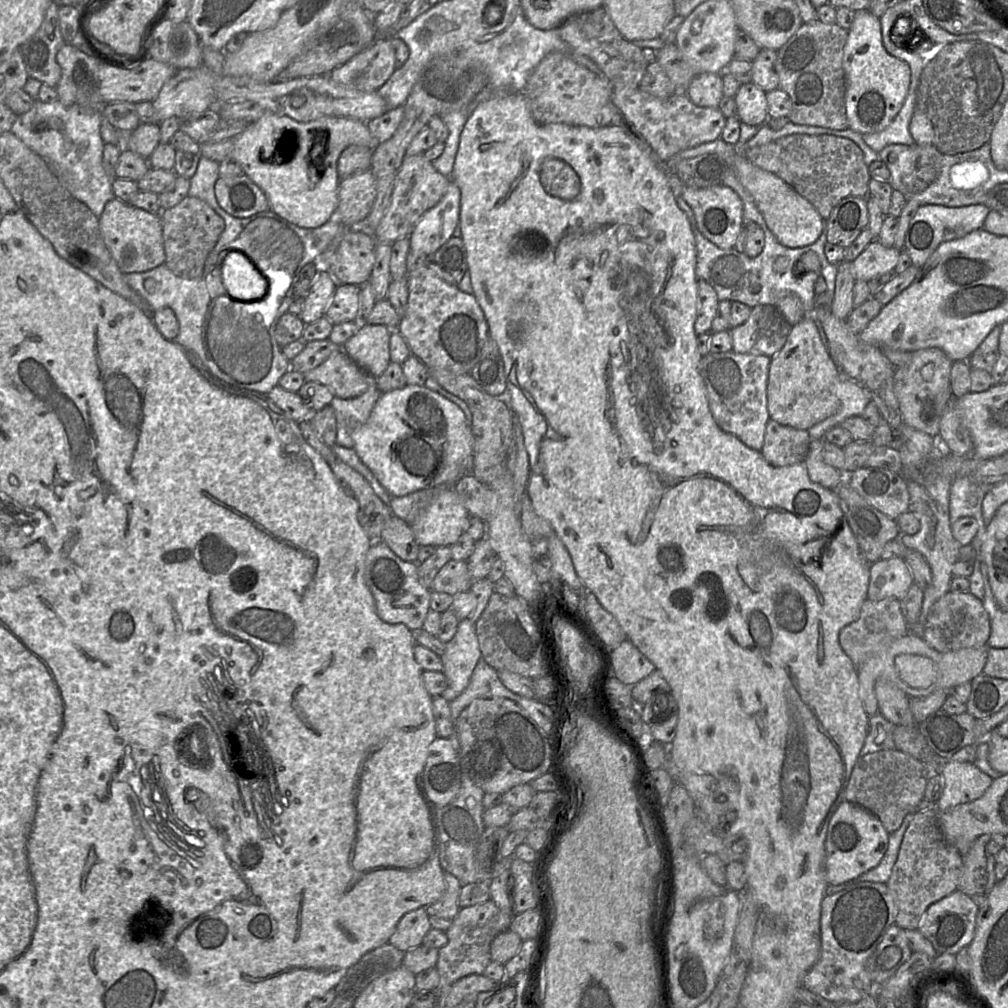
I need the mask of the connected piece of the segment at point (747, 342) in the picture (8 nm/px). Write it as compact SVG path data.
M755 306L742 325L729 330L732 351L739 354L762 354L772 358L786 343L791 328L775 306Z

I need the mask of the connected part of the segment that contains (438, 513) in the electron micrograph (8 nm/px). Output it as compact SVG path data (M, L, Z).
M442 488L410 524L419 546L450 546L466 532L470 515L454 488Z

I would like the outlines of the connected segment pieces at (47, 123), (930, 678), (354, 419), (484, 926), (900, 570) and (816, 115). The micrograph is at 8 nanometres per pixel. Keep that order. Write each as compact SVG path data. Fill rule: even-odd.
M38 99L31 109L17 116L10 131L31 150L61 172L67 172L74 181L74 197L85 203L96 217L115 196L112 180L103 167L104 141L101 137L101 112L80 104L63 105L59 100L45 103Z
M900 654L895 658L898 676L912 688L927 688L937 679L937 668L927 657Z
M373 385L365 393L355 398L333 398L329 405L333 407L336 415L337 445L349 449L353 448L354 442L351 437L353 429L368 420L381 394L377 386Z
M492 899L459 909L446 930L447 943L438 948L436 968L439 983L436 988L436 1004L438 996L446 992L449 987L461 977L470 974L483 974L491 961L490 944L497 934L509 929L513 914L503 912Z
M904 558L880 559L870 565L867 599L901 600L914 583L912 572Z
M820 20L802 23L796 33L777 51L775 71L779 88L791 98L789 121L834 130L849 128L845 107L843 50L848 31Z

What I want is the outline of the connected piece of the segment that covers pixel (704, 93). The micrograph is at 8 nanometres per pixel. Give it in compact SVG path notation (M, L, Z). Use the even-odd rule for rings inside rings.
M702 72L696 74L687 90L689 99L700 107L719 107L722 91L722 74Z

